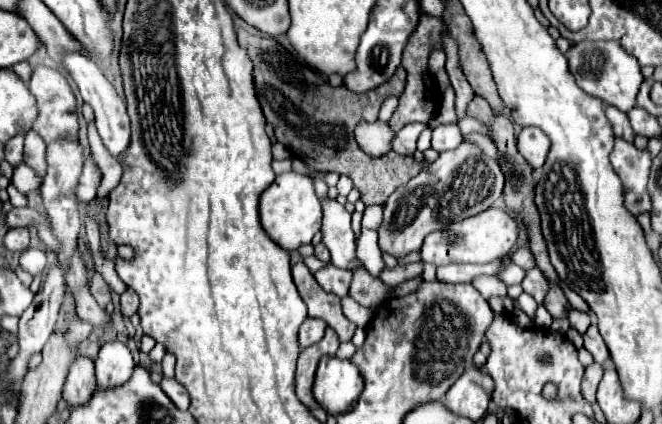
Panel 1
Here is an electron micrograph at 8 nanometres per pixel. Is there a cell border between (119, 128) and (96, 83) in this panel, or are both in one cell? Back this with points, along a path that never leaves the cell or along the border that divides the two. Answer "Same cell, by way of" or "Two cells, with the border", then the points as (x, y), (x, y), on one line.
Same cell, by way of (106, 104)

